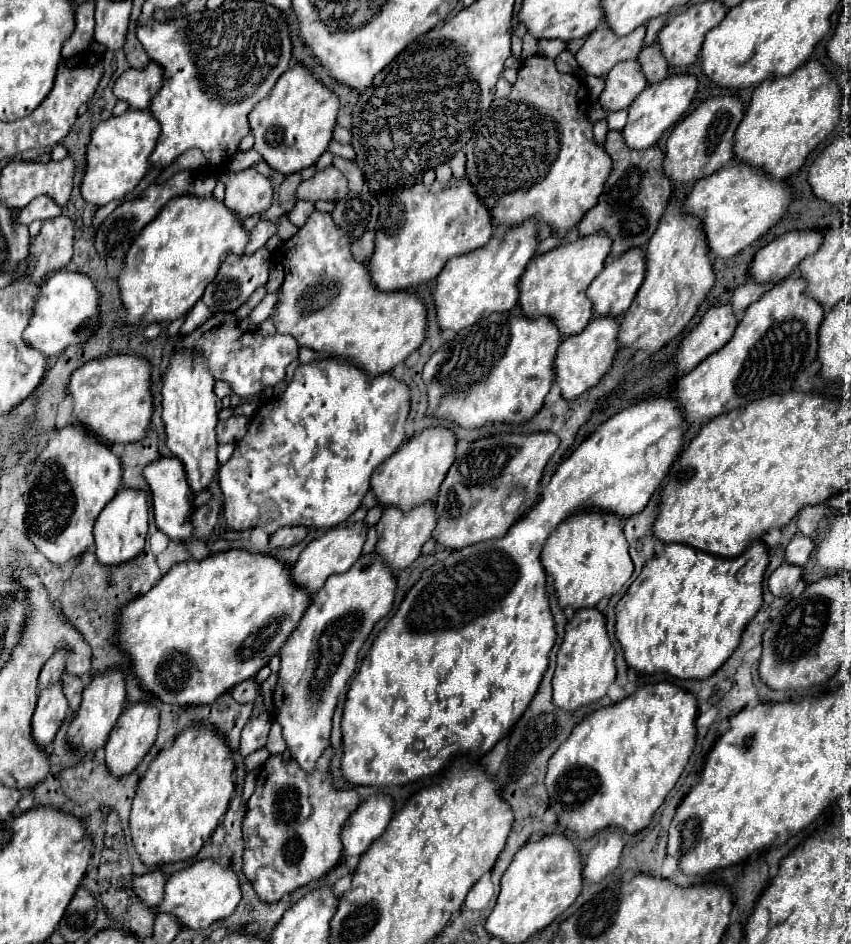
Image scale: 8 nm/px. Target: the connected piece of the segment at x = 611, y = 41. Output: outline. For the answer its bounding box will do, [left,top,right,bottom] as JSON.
[576,27,644,77]

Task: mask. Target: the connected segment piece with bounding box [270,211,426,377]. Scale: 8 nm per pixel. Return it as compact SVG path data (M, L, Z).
M314 211L306 225L292 239L284 241L272 255L272 261L284 267L284 283L280 287L280 295L270 317L276 325L276 331L292 335L300 347L344 359L360 367L366 375L378 377L392 371L422 345L426 329L426 309L422 301L408 291L374 291L374 285L370 283L370 275L366 271L366 263L358 263L352 257L352 243L352 239L342 239L342 235L338 235L338 227L334 227L334 221L328 213Z

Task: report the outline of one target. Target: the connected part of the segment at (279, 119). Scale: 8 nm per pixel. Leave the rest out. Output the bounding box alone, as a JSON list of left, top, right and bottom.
[248,65,338,175]

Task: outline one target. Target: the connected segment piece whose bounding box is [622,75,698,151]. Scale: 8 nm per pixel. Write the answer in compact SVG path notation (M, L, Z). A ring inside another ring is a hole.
M670 75L662 83L656 83L654 87L646 87L634 103L628 107L628 123L622 129L622 137L630 149L646 151L648 147L654 147L662 133L670 129L674 123L680 121L680 117L690 107L694 93L696 93L696 77L692 75Z

